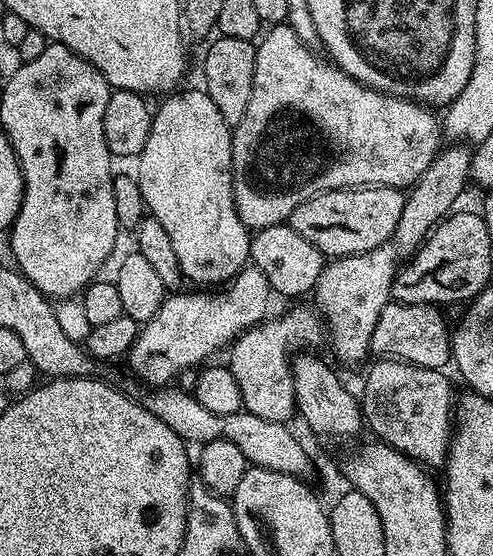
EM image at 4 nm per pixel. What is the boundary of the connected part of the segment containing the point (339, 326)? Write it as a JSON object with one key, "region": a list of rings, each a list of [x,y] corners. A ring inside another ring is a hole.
{"region":[[[453,143],[448,147],[438,152],[427,171],[423,171],[416,185],[412,186],[411,192],[405,198],[403,215],[399,215],[399,223],[392,238],[366,253],[330,260],[315,283],[311,297],[312,300],[317,300],[315,308],[327,322],[327,337],[331,345],[333,341],[333,353],[349,365],[370,356],[369,344],[375,331],[375,323],[379,323],[383,307],[391,300],[393,278],[399,269],[397,260],[400,257],[408,258],[417,252],[438,222],[444,221],[454,212],[457,205],[455,203],[460,199],[465,184],[470,184],[472,152],[461,143]]]}

